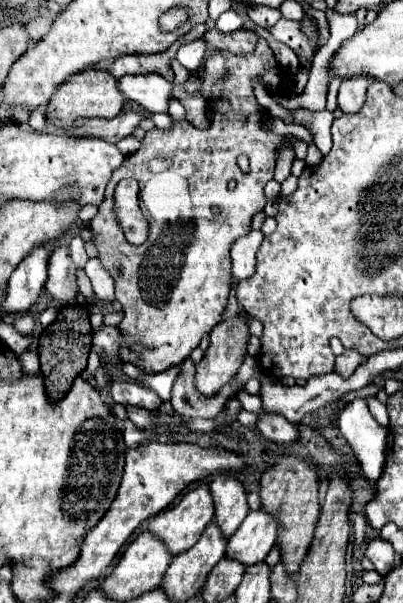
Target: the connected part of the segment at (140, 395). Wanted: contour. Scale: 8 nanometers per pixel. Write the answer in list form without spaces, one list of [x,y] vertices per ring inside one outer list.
[[[114,381],[110,385],[110,395],[116,403],[142,407],[142,409],[148,409],[148,411],[154,411],[164,403],[156,391],[146,389],[138,383],[134,383],[134,381]]]

